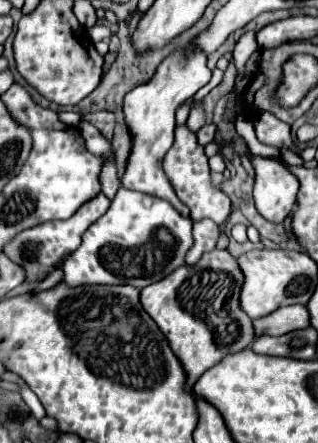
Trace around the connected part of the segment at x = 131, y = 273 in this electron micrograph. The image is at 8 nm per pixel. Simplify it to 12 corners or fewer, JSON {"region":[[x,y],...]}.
{"region":[[119,187],[63,263],[73,287],[143,289],[181,267],[191,221]]}

